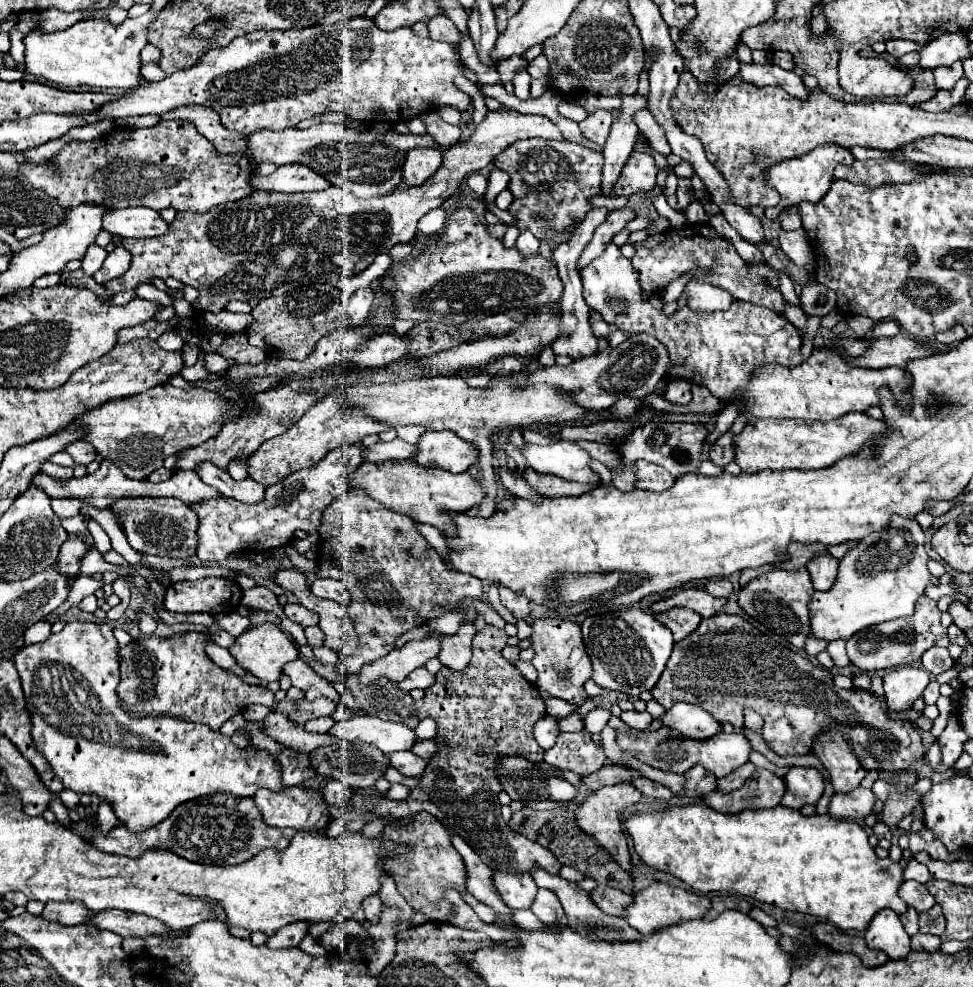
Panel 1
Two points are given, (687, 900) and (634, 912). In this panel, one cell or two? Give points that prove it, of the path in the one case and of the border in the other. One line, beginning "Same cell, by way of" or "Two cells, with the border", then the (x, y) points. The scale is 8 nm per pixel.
Same cell, by way of (660, 899)

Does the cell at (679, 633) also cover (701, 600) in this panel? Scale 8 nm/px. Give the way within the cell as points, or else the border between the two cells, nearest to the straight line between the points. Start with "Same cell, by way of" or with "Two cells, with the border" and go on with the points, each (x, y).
Two cells, with the border (652, 613), (660, 613), (671, 607), (686, 607), (702, 615), (702, 618)

